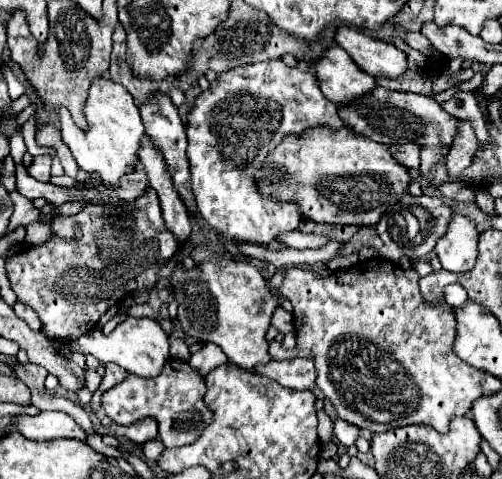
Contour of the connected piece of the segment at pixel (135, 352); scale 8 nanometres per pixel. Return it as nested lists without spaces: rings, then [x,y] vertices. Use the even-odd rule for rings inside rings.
[[[126,317],[122,323],[116,325],[116,329],[110,335],[102,335],[99,330],[94,329],[76,339],[66,343],[66,351],[78,351],[78,353],[90,353],[102,363],[118,363],[124,367],[128,373],[140,375],[140,377],[156,377],[170,357],[170,345],[168,345],[168,335],[160,327],[156,319],[136,319],[136,317]]]

